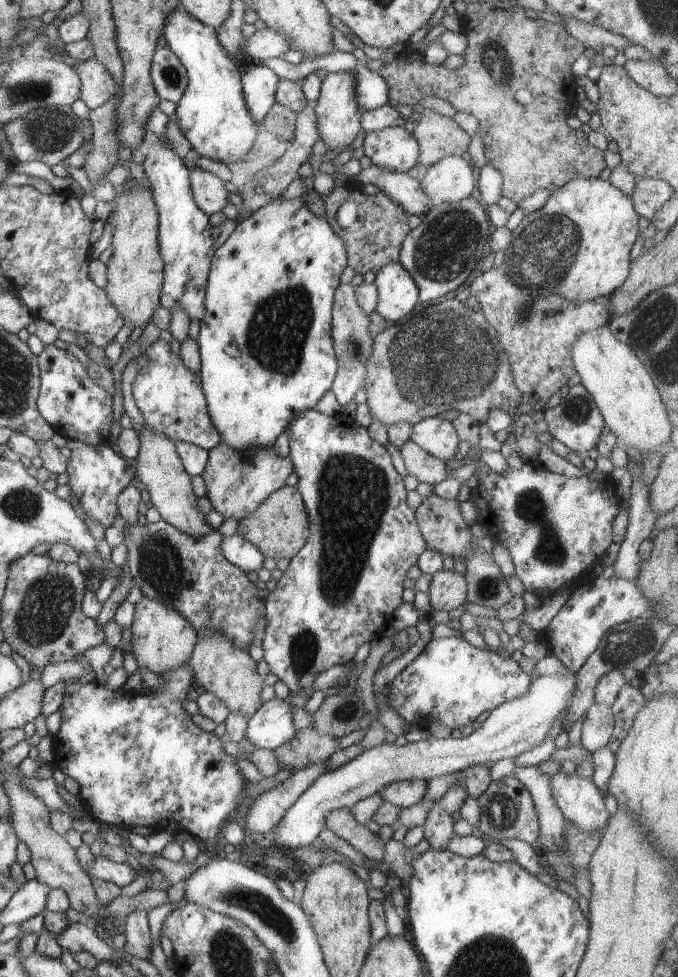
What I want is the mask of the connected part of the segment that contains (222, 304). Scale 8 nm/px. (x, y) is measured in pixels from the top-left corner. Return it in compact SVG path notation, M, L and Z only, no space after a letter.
M305 194L289 200L280 197L253 212L248 219L235 226L235 230L229 238L214 251L211 260L211 269L205 290L204 316L200 322L200 335L198 336L201 360L199 377L207 402L208 414L214 428L217 428L221 436L221 443L226 443L235 451L246 450L250 447L272 448L274 441L285 432L286 425L294 418L294 415L306 409L314 409L324 393L331 390L333 380L337 375L338 359L330 327L333 298L336 289L341 285L340 275L348 265L346 247L343 240L332 231L326 218L317 217L308 209L304 203L305 197Z

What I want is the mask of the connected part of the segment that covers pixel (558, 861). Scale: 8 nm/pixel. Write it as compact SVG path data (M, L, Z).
M565 820L566 850L558 854L540 852L544 864L557 878L570 882L580 896L591 897L589 862L598 848L600 834L583 833L578 827Z

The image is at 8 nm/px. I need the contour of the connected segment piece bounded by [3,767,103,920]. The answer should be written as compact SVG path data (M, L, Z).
M18 767L3 784L12 805L11 824L19 840L25 842L31 852L31 863L35 868L36 879L46 883L51 889L60 889L67 893L72 910L85 920L98 917L103 904L95 893L91 878L78 865L75 848L70 846L64 836L60 836L50 824L48 807L19 781L23 777Z

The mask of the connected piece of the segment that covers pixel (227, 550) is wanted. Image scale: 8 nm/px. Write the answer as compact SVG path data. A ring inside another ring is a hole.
M238 534L223 537L221 551L230 564L241 568L245 573L260 570L265 559L259 548Z

